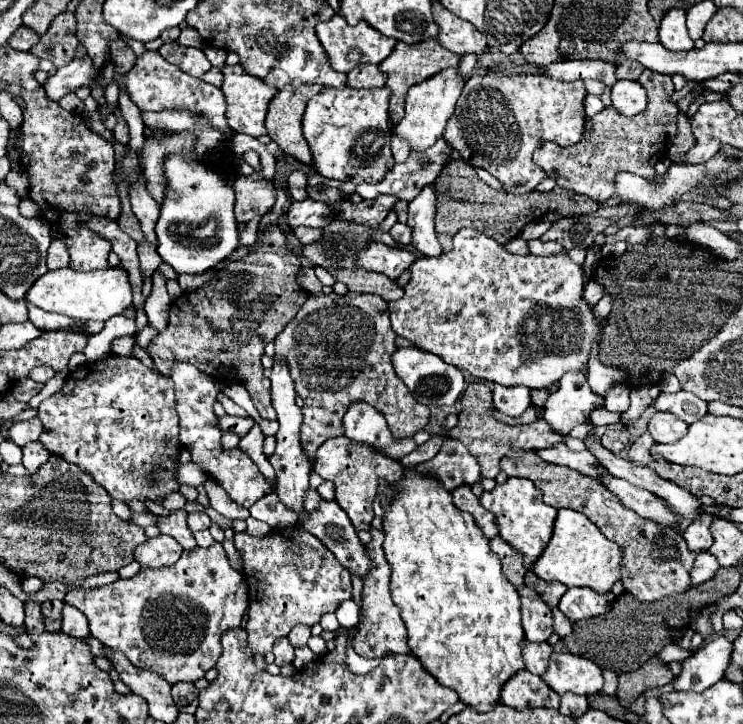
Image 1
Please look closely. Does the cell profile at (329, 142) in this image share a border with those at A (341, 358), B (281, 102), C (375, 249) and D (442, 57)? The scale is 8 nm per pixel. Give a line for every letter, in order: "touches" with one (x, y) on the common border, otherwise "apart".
A: apart
B: touches (301, 124)
C: apart
D: touches (388, 106)

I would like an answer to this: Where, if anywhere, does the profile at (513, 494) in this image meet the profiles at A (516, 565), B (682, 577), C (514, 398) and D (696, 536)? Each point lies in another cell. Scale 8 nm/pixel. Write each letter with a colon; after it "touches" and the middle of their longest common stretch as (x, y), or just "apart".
A: touches (514, 549)
B: touches (537, 488)
C: apart
D: apart

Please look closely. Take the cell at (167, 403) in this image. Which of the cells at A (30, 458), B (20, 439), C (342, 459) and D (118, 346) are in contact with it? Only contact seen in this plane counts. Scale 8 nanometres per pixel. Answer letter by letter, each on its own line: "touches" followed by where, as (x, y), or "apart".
A: touches (44, 447)
B: touches (41, 426)
C: apart
D: touches (121, 356)

